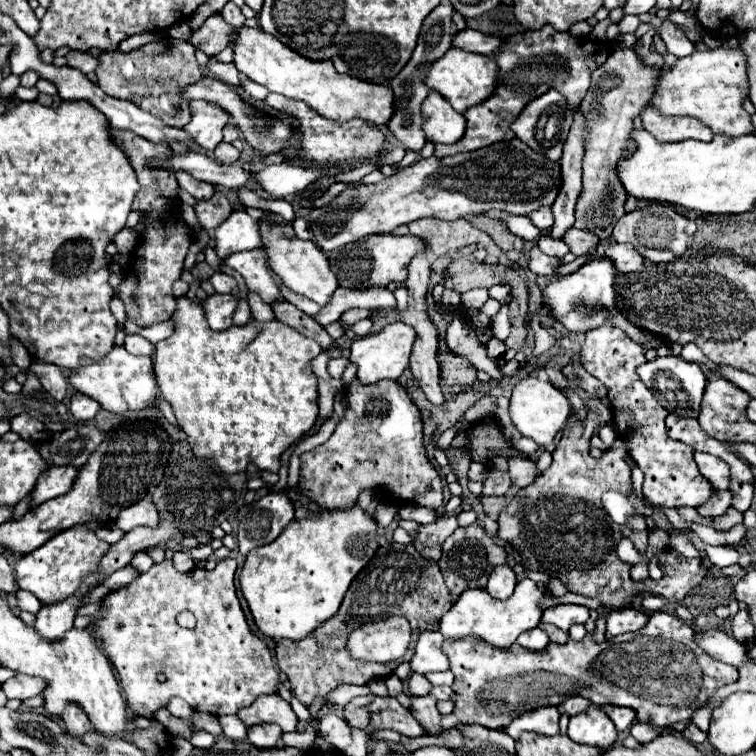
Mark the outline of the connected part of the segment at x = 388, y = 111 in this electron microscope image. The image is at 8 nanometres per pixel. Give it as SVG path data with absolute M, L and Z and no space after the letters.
M239 27L235 39L231 41L233 63L251 81L267 87L273 93L305 101L309 107L327 115L329 119L353 119L361 117L373 125L385 125L393 115L393 93L387 85L375 85L357 81L351 75L341 75L333 69L333 63L317 63L297 55L293 49L285 47L273 35L265 33L261 27Z

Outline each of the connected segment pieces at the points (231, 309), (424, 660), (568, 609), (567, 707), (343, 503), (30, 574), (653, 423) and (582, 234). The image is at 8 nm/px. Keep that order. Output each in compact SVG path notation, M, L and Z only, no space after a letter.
M215 293L215 295L207 297L203 307L205 307L205 313L207 313L209 327L215 329L215 331L223 331L223 329L231 327L237 303L239 303L239 299L233 297L233 295Z
M425 631L419 635L415 655L411 659L411 669L415 673L433 673L433 671L447 671L449 661L441 651L443 635L439 631Z
M555 605L543 611L541 621L559 627L561 631L569 631L573 623L585 623L589 619L589 609L583 605Z
M575 695L575 697L569 697L569 699L559 707L559 711L565 713L565 715L575 715L575 713L581 713L583 709L587 709L589 705L591 705L589 699L583 699L583 697Z
M357 379L347 391L349 407L343 419L337 423L333 435L319 447L301 455L301 487L317 499L323 509L351 509L357 505L357 497L363 489L385 489L391 499L409 501L407 505L423 505L439 509L443 505L441 477L429 463L423 443L421 413L397 381L381 381L373 385L361 385Z
M75 525L57 533L43 547L22 556L15 565L15 579L19 589L31 591L41 603L57 603L71 597L81 587L83 577L97 575L101 571L101 559L111 549L107 541L101 541L89 525Z
M611 321L591 329L585 333L585 343L581 349L581 363L583 367L597 377L609 391L613 423L617 425L619 437L627 441L629 455L639 465L645 475L643 483L643 497L651 505L657 507L701 507L707 503L715 489L705 479L697 463L693 461L693 449L681 441L669 439L665 431L665 415L667 411L657 403L653 393L641 383L635 369L645 363L645 349L633 343L623 329L615 327Z
M571 227L571 229L563 235L563 241L569 245L569 249L571 249L573 255L583 255L583 253L595 249L599 237L593 235L591 231L581 231L581 229Z

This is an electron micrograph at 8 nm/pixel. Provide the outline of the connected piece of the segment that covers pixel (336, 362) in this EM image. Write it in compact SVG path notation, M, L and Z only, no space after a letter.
M347 357L331 359L331 361L329 361L329 373L331 373L331 377L335 377L335 379L341 379L341 375L343 375L343 371L345 371L347 363L349 363L349 359L347 359Z

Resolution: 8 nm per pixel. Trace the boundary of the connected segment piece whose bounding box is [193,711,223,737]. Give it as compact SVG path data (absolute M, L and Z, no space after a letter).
M195 713L193 715L193 723L197 723L197 729L203 729L215 737L219 737L223 731L221 731L221 725L217 723L217 717L215 715L209 715L209 713Z

